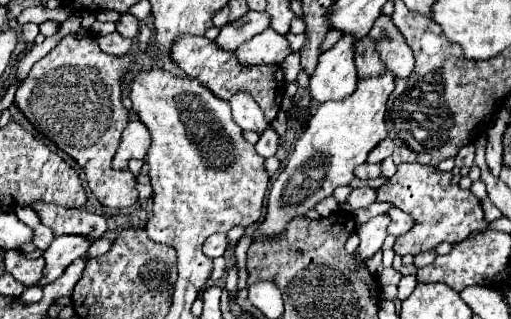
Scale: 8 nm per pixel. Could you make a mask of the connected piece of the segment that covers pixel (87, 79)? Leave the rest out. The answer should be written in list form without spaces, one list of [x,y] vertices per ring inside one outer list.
[[[70,33],[42,57],[16,91],[16,105],[28,121],[68,153],[84,169],[88,187],[96,199],[112,209],[136,203],[136,177],[130,171],[114,171],[112,157],[120,145],[122,131],[130,121],[128,109],[122,105],[122,83],[126,73],[136,65],[136,57],[104,53],[96,37],[78,37]]]

